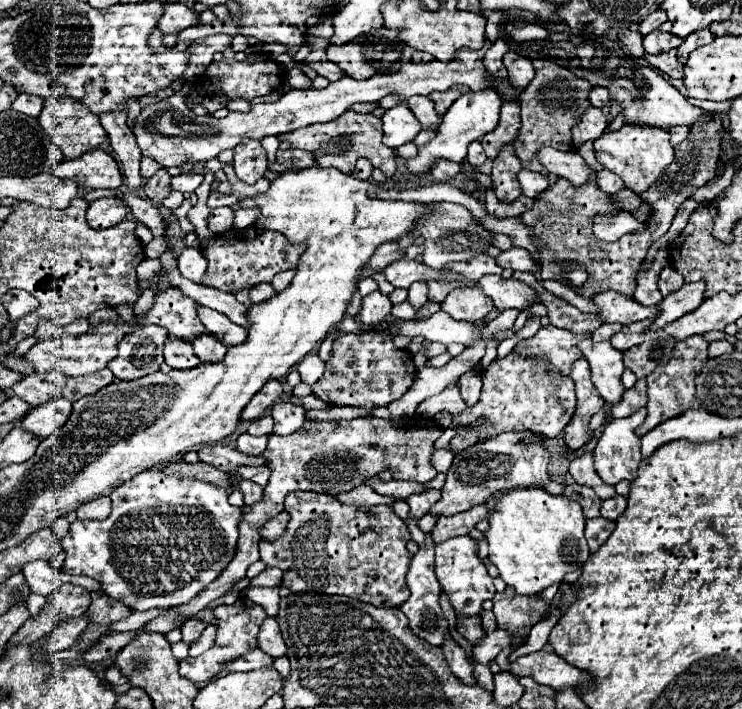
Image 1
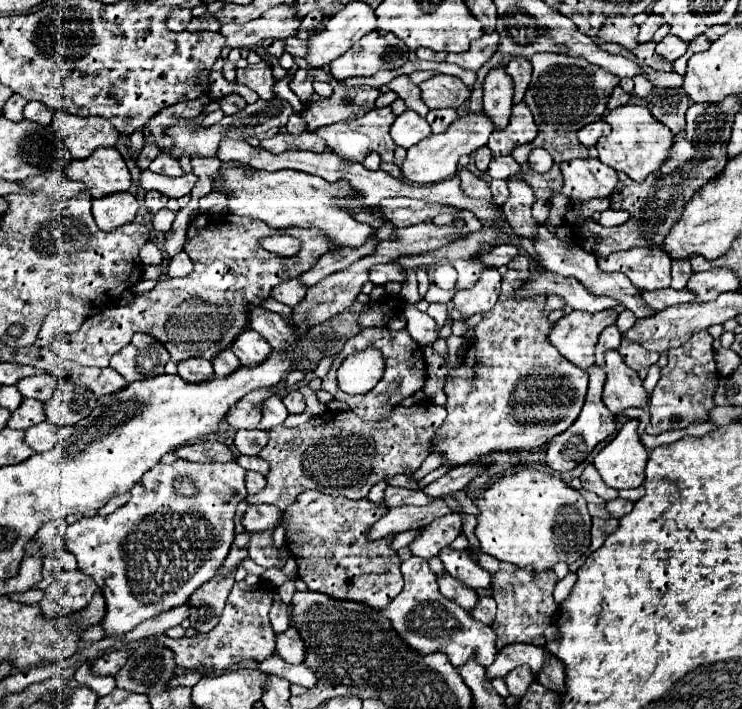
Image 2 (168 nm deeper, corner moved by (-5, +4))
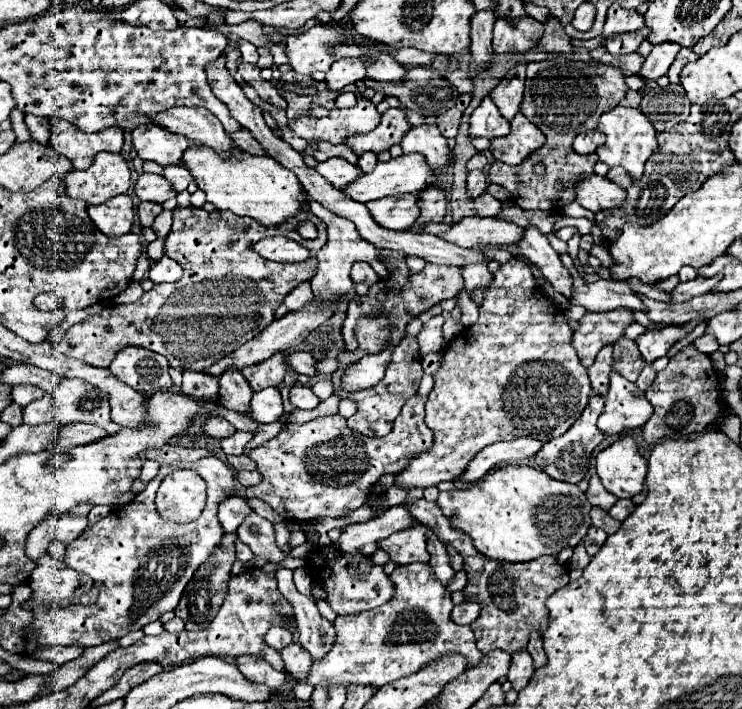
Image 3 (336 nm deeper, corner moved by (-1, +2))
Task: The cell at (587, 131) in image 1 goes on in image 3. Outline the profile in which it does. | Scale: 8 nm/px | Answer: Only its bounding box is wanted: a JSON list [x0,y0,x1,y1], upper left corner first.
[574,130,604,154]

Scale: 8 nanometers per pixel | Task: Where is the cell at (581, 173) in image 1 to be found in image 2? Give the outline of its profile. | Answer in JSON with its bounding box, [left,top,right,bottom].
[560,158,618,200]

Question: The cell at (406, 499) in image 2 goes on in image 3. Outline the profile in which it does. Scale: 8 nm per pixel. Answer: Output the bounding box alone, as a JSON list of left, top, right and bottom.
[408,498,570,654]

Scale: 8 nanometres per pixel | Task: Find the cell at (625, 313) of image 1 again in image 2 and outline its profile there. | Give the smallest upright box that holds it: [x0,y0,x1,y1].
[642,288,696,312]

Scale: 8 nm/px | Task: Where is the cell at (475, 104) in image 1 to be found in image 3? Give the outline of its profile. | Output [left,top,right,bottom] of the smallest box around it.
[344,154,436,202]

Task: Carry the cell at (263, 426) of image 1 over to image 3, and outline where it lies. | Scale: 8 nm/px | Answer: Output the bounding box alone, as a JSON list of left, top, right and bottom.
[250,388,284,424]

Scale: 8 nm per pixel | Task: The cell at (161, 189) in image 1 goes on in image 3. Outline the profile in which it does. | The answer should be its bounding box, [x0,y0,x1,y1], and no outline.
[138,202,162,226]

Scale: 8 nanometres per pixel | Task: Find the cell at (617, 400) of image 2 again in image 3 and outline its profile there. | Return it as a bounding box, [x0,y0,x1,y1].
[598,374,652,434]

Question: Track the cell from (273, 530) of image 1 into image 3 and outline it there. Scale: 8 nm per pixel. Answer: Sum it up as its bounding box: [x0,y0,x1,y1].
[218,496,254,532]

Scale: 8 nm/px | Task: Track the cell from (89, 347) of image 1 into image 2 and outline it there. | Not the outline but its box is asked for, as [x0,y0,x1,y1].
[54,212,330,368]

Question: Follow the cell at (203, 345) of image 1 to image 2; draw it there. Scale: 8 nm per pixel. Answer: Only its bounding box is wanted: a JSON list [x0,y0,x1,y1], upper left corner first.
[212,350,240,378]

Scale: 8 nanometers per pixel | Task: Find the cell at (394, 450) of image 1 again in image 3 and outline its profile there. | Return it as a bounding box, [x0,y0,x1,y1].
[246,396,432,522]

